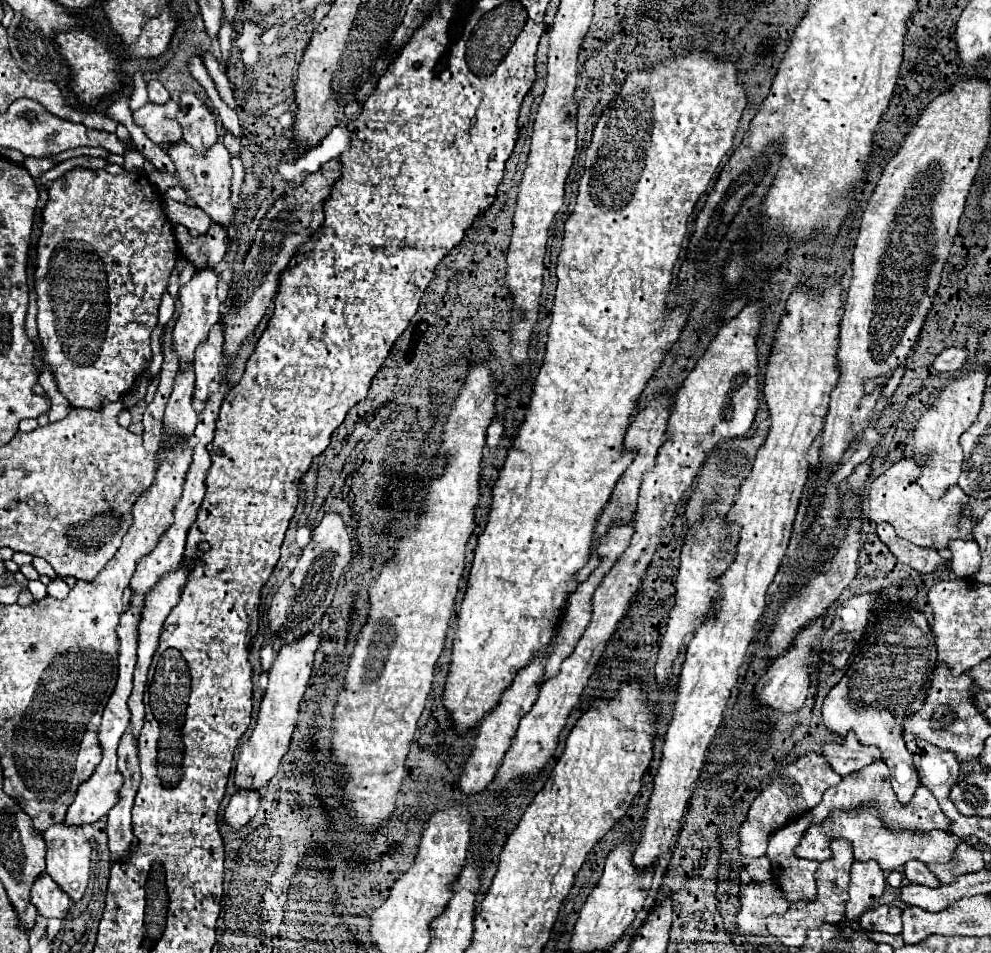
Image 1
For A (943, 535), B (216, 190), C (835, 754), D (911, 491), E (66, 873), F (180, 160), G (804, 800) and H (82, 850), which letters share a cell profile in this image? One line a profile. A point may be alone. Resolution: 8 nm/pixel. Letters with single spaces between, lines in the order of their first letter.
A D
B F
C
E H
G

